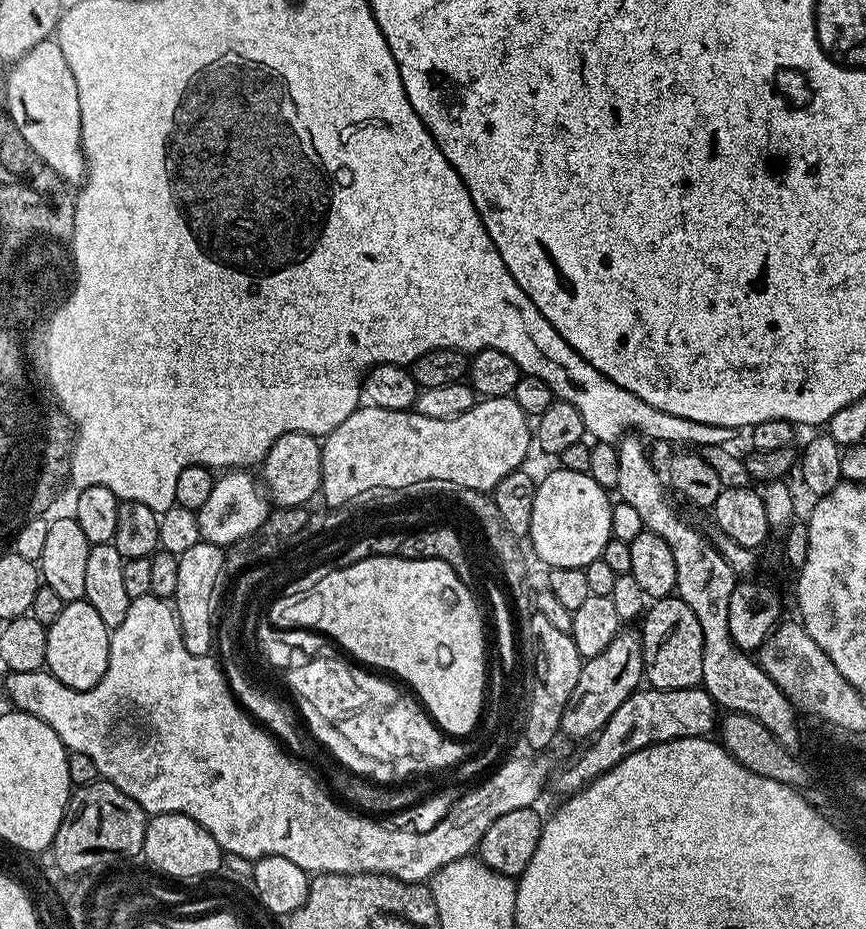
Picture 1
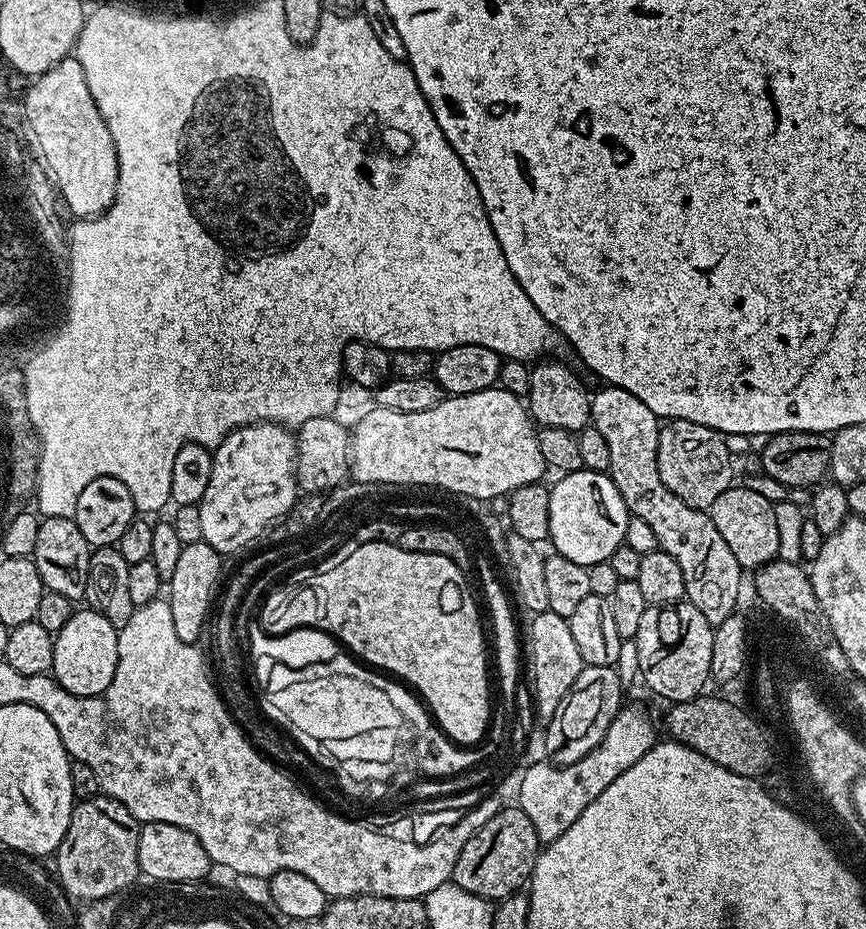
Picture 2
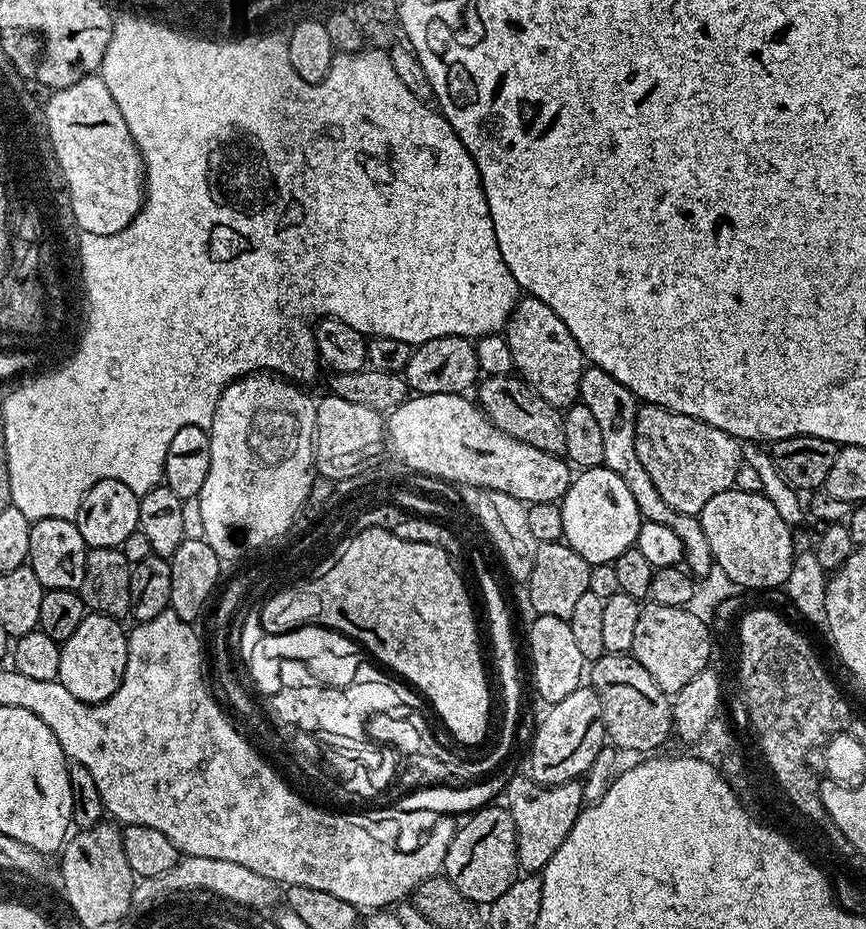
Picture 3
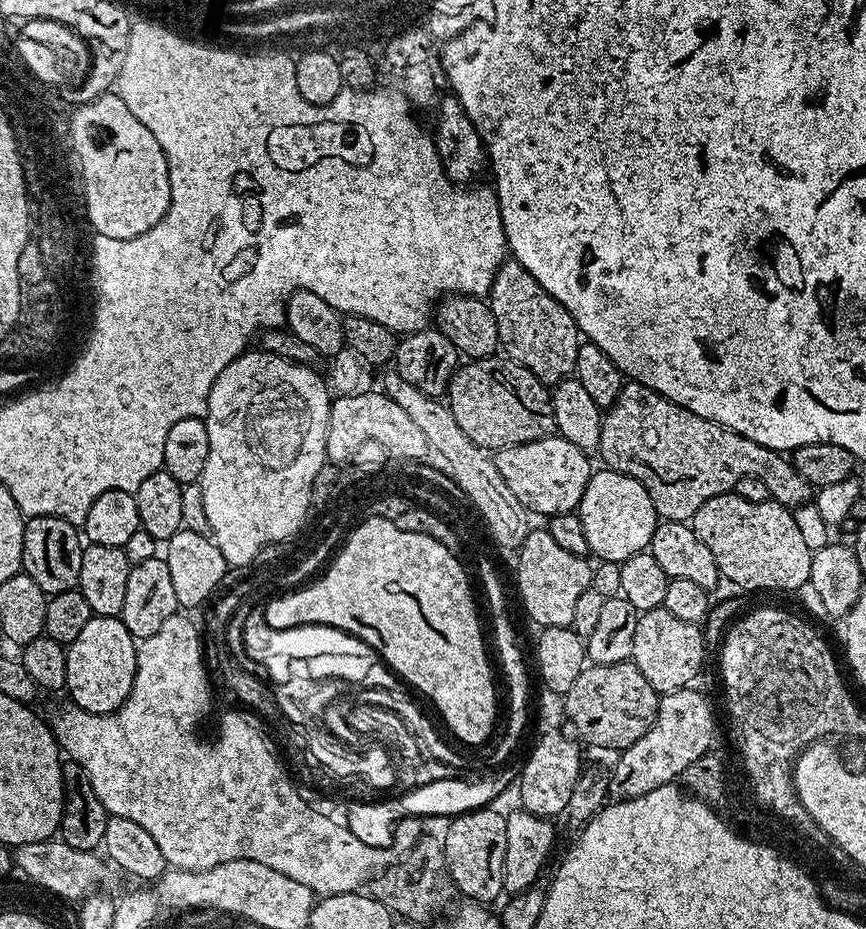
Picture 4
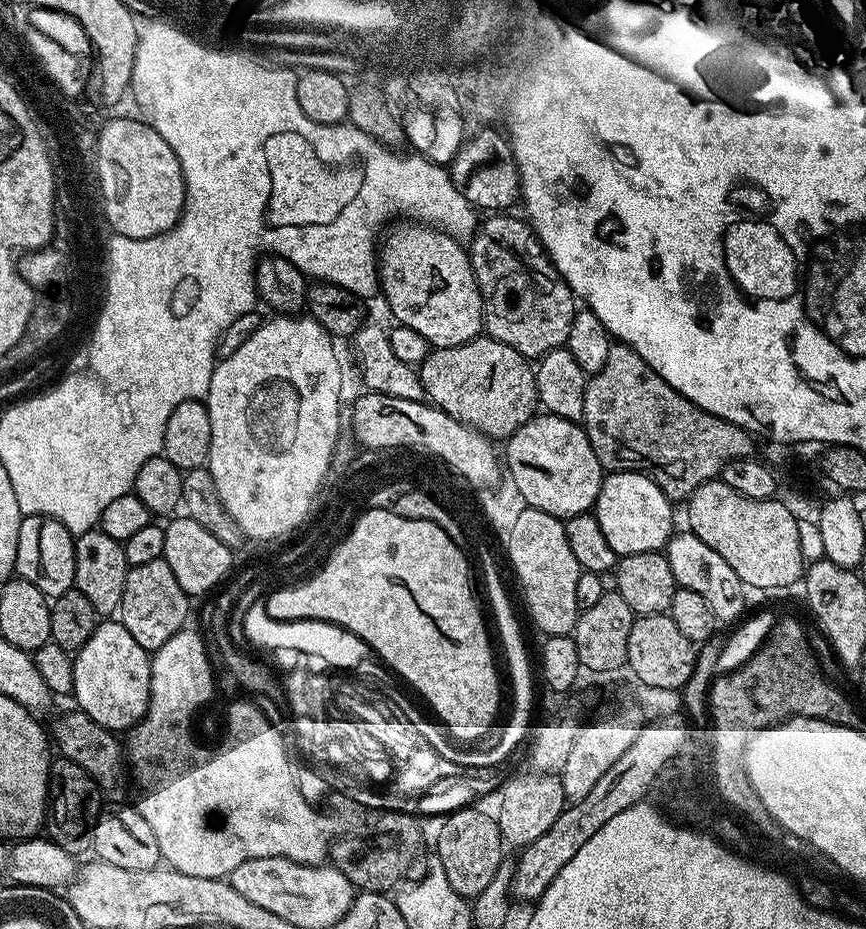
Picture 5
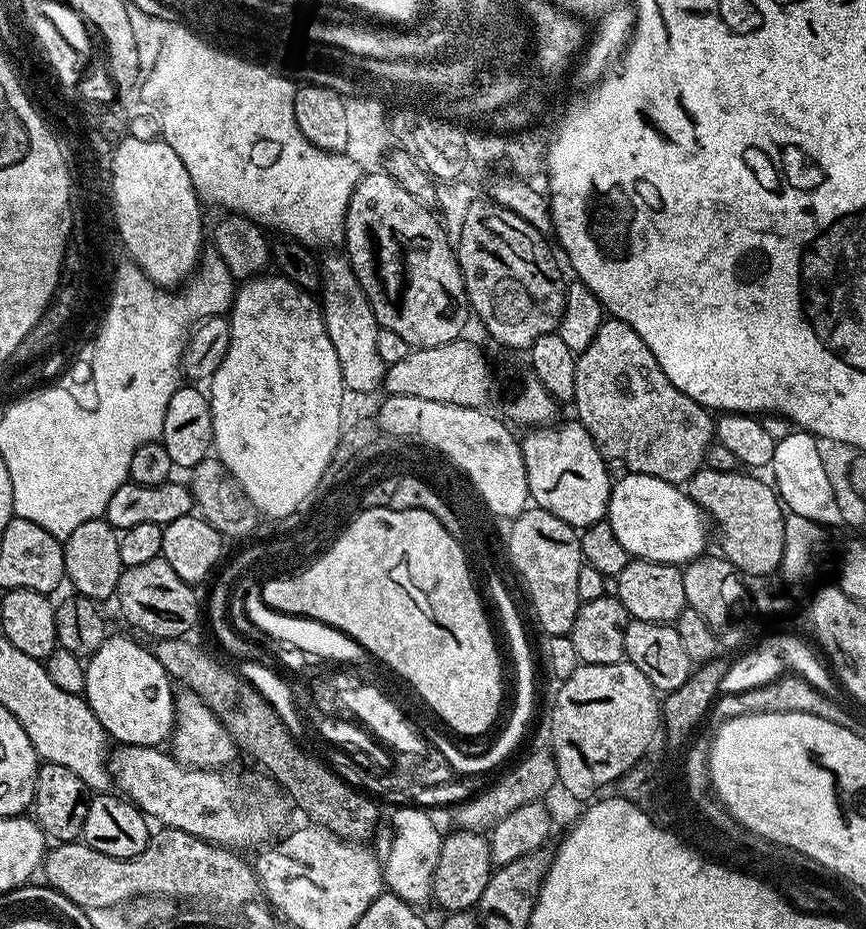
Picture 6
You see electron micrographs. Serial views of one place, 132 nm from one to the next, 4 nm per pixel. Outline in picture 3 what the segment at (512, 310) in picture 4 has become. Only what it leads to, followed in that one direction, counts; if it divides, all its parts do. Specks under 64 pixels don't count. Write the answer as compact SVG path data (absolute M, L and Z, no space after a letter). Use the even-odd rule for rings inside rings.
M525 295L516 301L512 318L506 325L506 339L510 346L513 369L521 380L525 380L550 406L567 410L580 398L580 383L586 367L584 352L574 342L574 334L566 330L566 322L554 314L546 302Z

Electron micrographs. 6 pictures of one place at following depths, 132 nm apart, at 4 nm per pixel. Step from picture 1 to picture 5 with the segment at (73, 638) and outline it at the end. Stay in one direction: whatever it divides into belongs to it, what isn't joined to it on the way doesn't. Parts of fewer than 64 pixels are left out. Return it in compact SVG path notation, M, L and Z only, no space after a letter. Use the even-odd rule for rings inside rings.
M100 622L90 634L90 638L74 653L75 707L85 712L90 719L104 728L111 728L120 734L139 724L146 714L150 702L150 654L119 622Z

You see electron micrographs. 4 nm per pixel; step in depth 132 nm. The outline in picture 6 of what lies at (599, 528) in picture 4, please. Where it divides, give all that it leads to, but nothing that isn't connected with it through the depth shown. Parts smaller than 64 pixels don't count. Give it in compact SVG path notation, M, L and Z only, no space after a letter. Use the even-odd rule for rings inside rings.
M624 474L620 481L613 483L608 497L608 511L606 523L614 530L618 542L628 551L629 557L642 560L653 560L659 564L675 564L683 566L705 551L704 524L700 521L701 509L687 491L680 492L675 483L660 480L656 476L642 476L639 474Z

